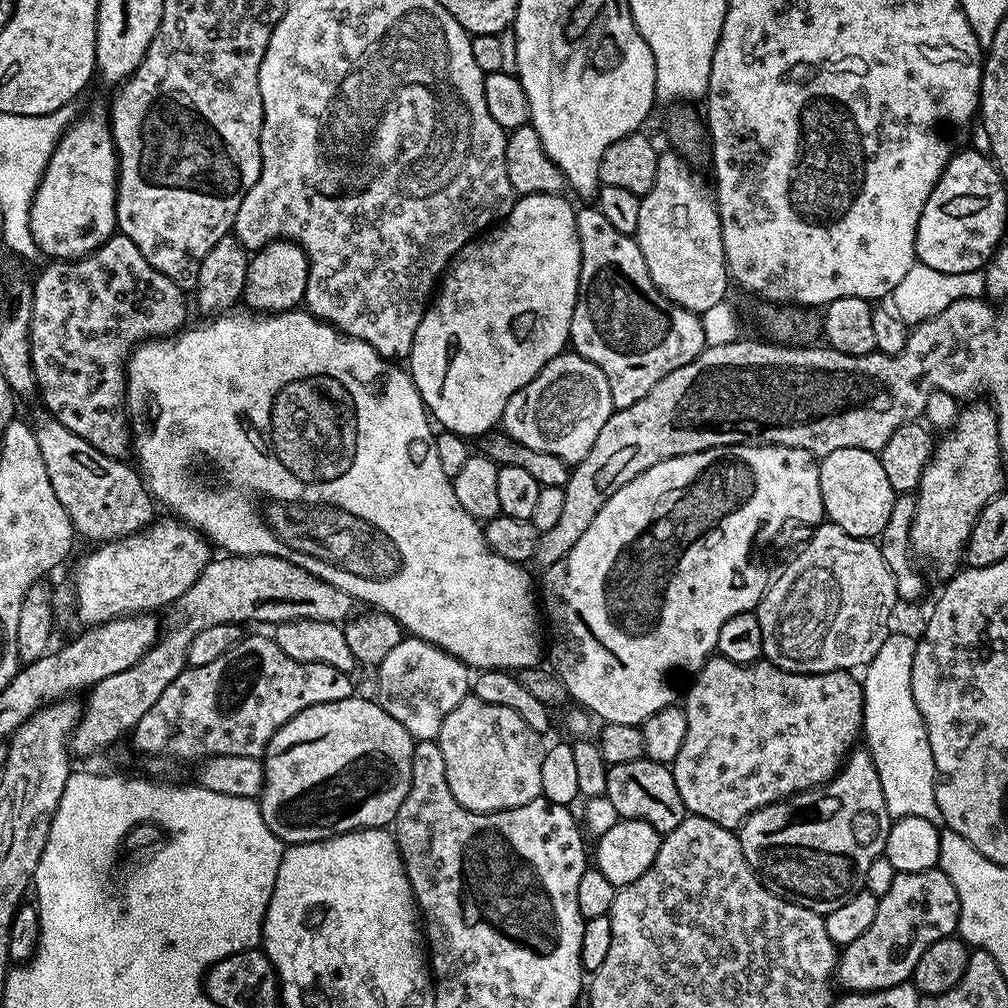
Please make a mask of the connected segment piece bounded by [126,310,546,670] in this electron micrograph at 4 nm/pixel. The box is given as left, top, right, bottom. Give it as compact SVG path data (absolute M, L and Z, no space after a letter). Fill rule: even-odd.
M293 310L291 312L277 312L275 314L248 314L252 316L232 316L233 314L220 314L209 319L209 324L200 324L197 328L191 326L177 331L171 338L153 338L145 340L132 349L126 360L126 412L130 417L130 440L134 445L135 463L138 465L140 476L143 477L152 499L157 505L165 504L169 508L171 515L175 519L183 520L189 528L195 528L201 536L207 538L217 549L234 556L277 556L283 560L289 560L294 566L300 566L310 574L330 582L330 586L338 586L338 590L346 590L346 594L353 596L358 602L366 603L373 609L385 612L393 616L400 623L400 627L405 633L418 637L420 640L430 642L442 650L446 650L450 655L456 656L463 664L468 665L472 670L483 670L486 668L498 668L501 670L519 670L521 668L535 668L541 663L546 652L546 636L542 631L542 608L538 603L538 592L532 589L532 580L528 577L527 567L524 564L515 564L490 550L490 546L484 537L484 530L481 521L475 520L458 502L458 498L452 489L450 477L442 470L442 462L438 462L438 450L434 439L434 428L430 423L430 413L424 407L422 398L418 394L416 384L412 381L411 375L404 372L399 363L388 360L374 346L370 346L364 340L355 340L353 336L345 336L338 332L333 324L328 324L325 320L319 320L307 310Z

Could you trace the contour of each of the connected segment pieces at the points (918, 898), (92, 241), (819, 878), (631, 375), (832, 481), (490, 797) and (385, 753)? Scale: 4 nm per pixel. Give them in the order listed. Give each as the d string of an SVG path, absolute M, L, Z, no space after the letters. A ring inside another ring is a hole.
M937 866L921 872L897 872L894 882L890 882L890 890L878 897L878 910L874 913L874 922L870 922L866 934L861 934L854 938L854 942L843 945L836 961L835 979L838 984L840 980L841 986L848 992L881 992L909 983L914 966L918 966L918 958L922 958L922 950L953 935L959 927L958 890L954 890L954 882L946 878L943 870Z
M100 112L93 116L84 116L73 119L72 123L64 133L60 135L60 140L56 143L54 154L46 166L46 170L40 179L40 185L36 187L36 193L30 206L30 234L34 234L34 242L41 253L44 252L52 260L81 260L82 257L90 255L96 248L101 248L108 239L117 231L116 227L116 174L118 171L118 161L116 158L116 143L112 141L112 130L109 121Z
M860 746L848 753L848 759L831 780L751 812L740 825L738 835L746 862L775 896L827 914L838 910L838 906L863 889L866 870L883 853L889 827L890 817L884 805L882 782L878 782L878 770L867 747Z
M581 207L576 214L576 225L582 266L574 318L570 322L570 344L582 358L594 362L594 366L606 374L610 382L613 409L629 408L641 400L659 380L666 378L666 374L686 366L704 351L706 345L702 322L697 313L678 306L660 293L658 286L654 286L654 278L650 278L650 270L646 270L646 258L642 258L642 250L636 245L635 239L622 234L622 230L614 230L599 208Z
M843 448L826 454L819 465L825 517L851 536L863 540L879 537L898 495L886 479L879 455L857 448Z
M471 694L465 696L454 710L450 710L450 714L446 714L446 722L442 722L438 737L446 782L454 798L472 812L510 810L537 799L542 793L542 758L546 751L540 740L538 733L530 730L514 710L506 706L490 706L490 702L482 702Z
M353 694L350 698L338 702L322 702L318 706L310 706L306 710L294 714L294 718L290 718L290 722L283 724L270 738L270 742L263 750L264 789L260 791L258 797L262 818L268 829L288 846L328 840L332 836L357 832L363 828L388 828L395 821L398 810L410 790L410 766L413 754L414 741L411 734L404 729L402 722L394 722L394 718L390 718L390 714L386 714L386 710L382 710L382 706L375 699L363 700L360 694Z

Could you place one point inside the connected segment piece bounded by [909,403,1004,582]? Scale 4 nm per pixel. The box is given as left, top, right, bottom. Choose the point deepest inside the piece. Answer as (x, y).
(963, 475)

